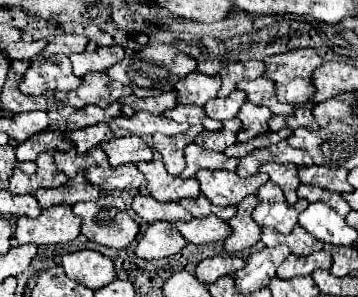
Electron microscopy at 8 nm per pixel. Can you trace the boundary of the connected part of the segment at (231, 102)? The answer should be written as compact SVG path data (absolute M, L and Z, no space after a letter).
M235 90L231 92L227 98L213 98L209 100L203 110L209 118L215 118L215 120L229 120L229 118L235 118L241 104L245 104L245 94L241 90Z

